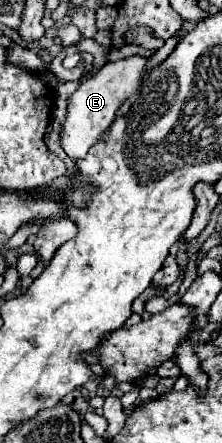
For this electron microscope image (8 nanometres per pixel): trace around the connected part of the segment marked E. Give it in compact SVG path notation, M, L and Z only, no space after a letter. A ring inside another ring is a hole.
M130 56L124 60L108 62L92 78L84 80L76 88L76 92L68 98L66 118L64 118L62 130L60 130L60 144L72 160L86 156L88 148L92 144L96 144L100 134L104 134L108 130L108 126L116 118L116 110L120 108L120 104L126 98L130 98L130 94L134 94L134 90L140 86L144 66L146 66L146 58L142 58L142 56Z

